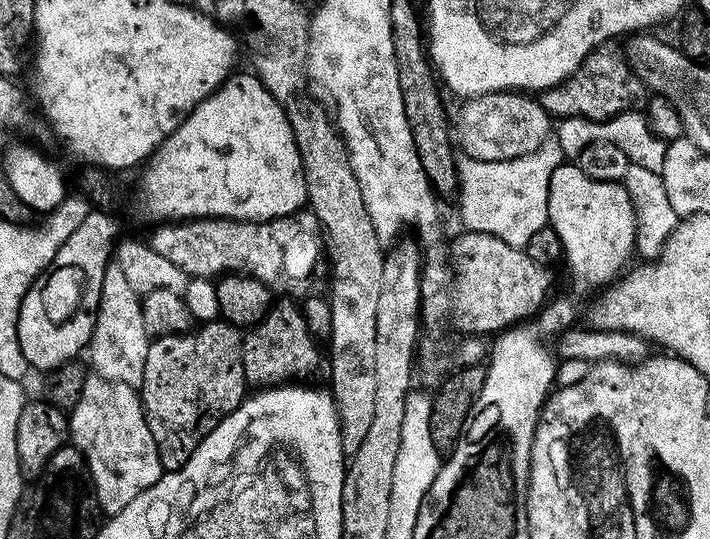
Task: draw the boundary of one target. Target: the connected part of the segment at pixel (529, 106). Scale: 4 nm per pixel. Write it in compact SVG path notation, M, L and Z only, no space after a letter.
M493 90L481 92L463 101L464 109L460 112L460 132L464 135L464 144L473 148L477 160L515 160L517 156L525 156L527 152L540 147L549 139L548 123L550 117L539 99L530 97L520 90Z

